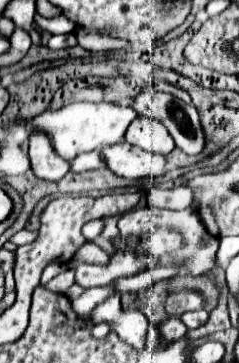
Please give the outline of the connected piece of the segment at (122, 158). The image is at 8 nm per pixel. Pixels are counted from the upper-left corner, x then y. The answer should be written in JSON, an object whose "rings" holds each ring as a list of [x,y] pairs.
{"rings":[[[126,141],[106,147],[102,151],[102,159],[112,173],[126,179],[156,177],[156,175],[164,175],[166,171],[166,159],[162,155],[136,149]]]}

